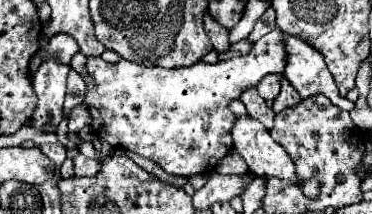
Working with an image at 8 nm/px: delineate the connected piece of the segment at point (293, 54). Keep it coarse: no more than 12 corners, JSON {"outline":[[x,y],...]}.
{"outline":[[284,33],[284,77],[302,99],[326,95],[338,109],[354,103],[320,51]]}

